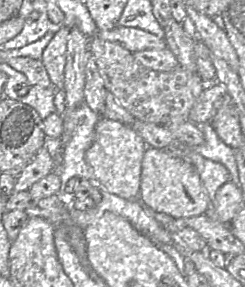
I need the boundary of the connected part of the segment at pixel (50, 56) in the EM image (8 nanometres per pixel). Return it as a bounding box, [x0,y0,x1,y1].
[40,28,69,88]

